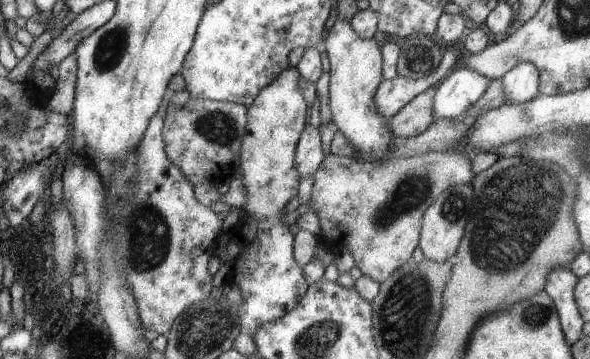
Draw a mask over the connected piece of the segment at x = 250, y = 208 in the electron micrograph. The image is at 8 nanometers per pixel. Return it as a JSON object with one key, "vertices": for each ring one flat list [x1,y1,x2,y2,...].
{"vertices":[[294,67,285,68,276,78,260,92,258,98,249,106,247,115,247,132,243,136,241,146,240,168,243,172,243,183,247,192,246,204,241,206,240,222,230,229,230,240,227,244,226,264,230,268,227,282,237,284,243,295,245,303,238,308,241,329,250,336,259,331,262,323,274,320,294,310,302,302,304,295,310,289,303,273,303,268,294,258,295,236,290,233,289,226,280,220,286,215,288,201,298,195,298,185,301,178,296,168,295,152,298,150,300,132,306,126,306,100,298,88,300,74]]}

